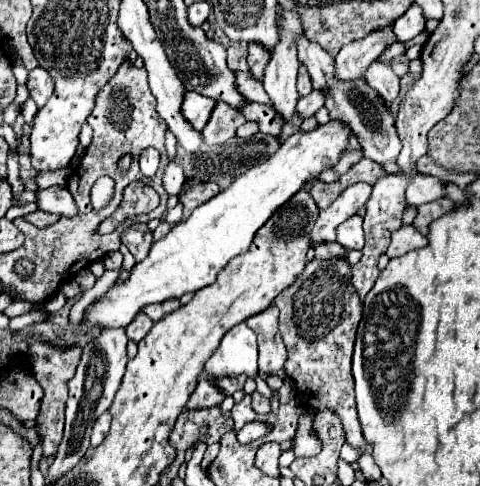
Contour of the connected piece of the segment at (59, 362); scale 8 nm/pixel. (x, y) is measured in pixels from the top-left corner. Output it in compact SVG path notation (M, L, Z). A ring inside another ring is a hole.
M35 342L29 346L29 360L31 360L31 370L35 374L35 380L41 384L45 396L41 402L41 412L37 416L37 430L43 434L43 456L53 456L57 452L57 446L61 442L63 436L63 422L65 422L65 402L67 402L67 382L75 376L77 364L81 358L81 348L67 348L67 350L59 350L53 348L47 342Z

